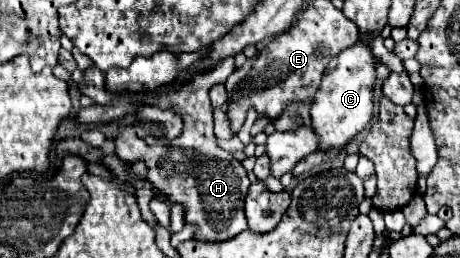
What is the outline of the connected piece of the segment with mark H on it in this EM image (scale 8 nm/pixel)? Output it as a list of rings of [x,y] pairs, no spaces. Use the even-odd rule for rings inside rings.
[[[228,56],[210,70],[184,68],[176,82],[160,86],[152,92],[136,92],[136,98],[140,96],[142,102],[158,108],[170,108],[184,120],[184,132],[180,138],[172,140],[172,144],[146,146],[144,140],[136,136],[132,126],[124,126],[118,138],[114,138],[114,154],[124,162],[144,160],[148,166],[148,178],[152,186],[156,190],[162,190],[170,198],[170,202],[184,204],[186,222],[198,226],[196,240],[204,242],[228,240],[248,228],[244,218],[244,196],[248,192],[250,180],[246,176],[244,166],[238,160],[234,160],[232,154],[220,150],[220,146],[216,144],[214,114],[208,98],[208,90],[214,84],[224,84],[226,78],[234,72],[234,68],[234,58]],[[202,156],[208,156],[208,160],[200,160]]]

